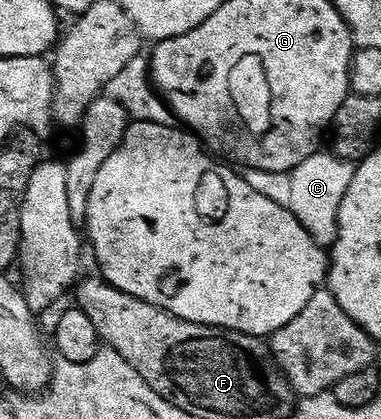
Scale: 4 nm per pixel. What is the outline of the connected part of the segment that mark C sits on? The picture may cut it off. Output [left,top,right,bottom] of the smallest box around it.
[288,152,356,248]

